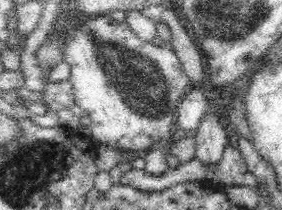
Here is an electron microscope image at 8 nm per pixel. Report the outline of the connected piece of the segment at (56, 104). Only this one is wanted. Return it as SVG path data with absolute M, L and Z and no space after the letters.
M67 80L47 83L43 93L35 93L25 85L21 86L20 89L17 88L17 93L21 95L22 99L29 100L30 102L44 101L44 103L48 103L48 107L53 111L70 109L75 105L73 86Z

